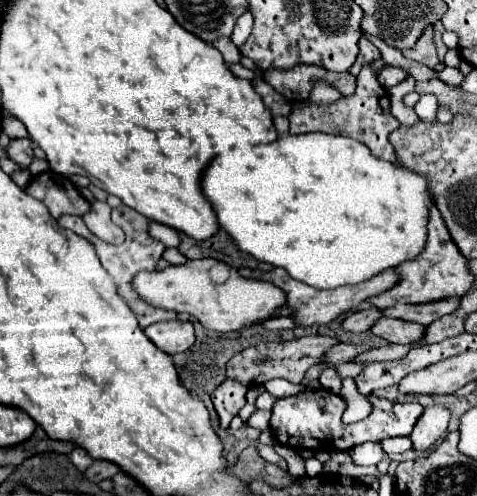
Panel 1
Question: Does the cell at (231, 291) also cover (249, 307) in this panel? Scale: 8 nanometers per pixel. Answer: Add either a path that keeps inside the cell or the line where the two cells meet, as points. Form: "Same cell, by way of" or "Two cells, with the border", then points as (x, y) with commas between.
Same cell, by way of (239, 298)

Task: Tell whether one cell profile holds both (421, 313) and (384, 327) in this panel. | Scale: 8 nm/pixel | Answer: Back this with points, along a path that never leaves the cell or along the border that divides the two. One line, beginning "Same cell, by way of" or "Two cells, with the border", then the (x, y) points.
Two cells, with the border (384, 315), (391, 318), (398, 318), (401, 320), (416, 322), (417, 324), (422, 324), (426, 327)

